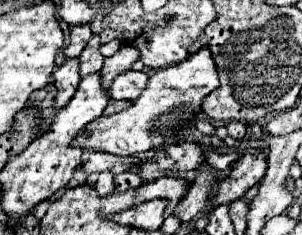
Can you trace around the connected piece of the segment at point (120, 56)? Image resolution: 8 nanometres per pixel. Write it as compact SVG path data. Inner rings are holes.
M121 46L111 58L105 58L105 64L101 68L103 74L103 88L109 88L111 82L115 80L115 76L131 70L131 64L139 60L139 54L135 50L135 46Z

